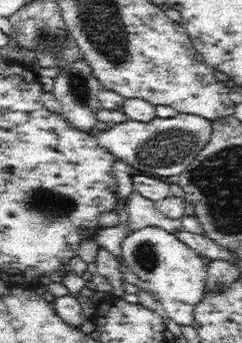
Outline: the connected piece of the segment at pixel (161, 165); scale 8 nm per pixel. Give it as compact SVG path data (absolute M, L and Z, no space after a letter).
M178 113L176 117L156 116L149 122L128 119L114 124L109 130L93 133L100 146L110 150L115 159L130 165L134 172L170 177L193 166L196 155L212 137L212 120L196 114Z

